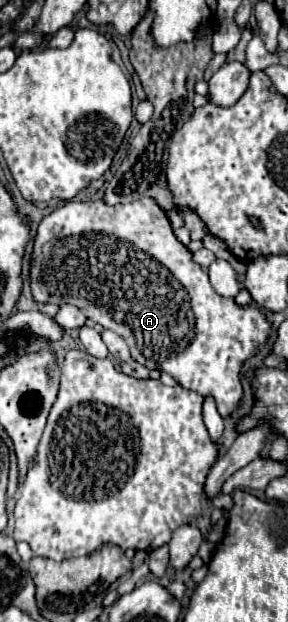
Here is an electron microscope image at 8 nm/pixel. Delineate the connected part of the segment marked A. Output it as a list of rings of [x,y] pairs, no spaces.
[[[147,197],[119,205],[107,205],[103,199],[67,201],[49,213],[39,223],[33,241],[29,287],[35,303],[75,305],[85,317],[121,335],[131,349],[131,357],[147,369],[165,371],[185,389],[197,391],[203,397],[213,395],[221,417],[233,413],[243,397],[241,363],[257,353],[271,331],[269,321],[257,307],[237,307],[233,299],[215,293],[207,273],[173,235],[167,213],[155,199]]]

